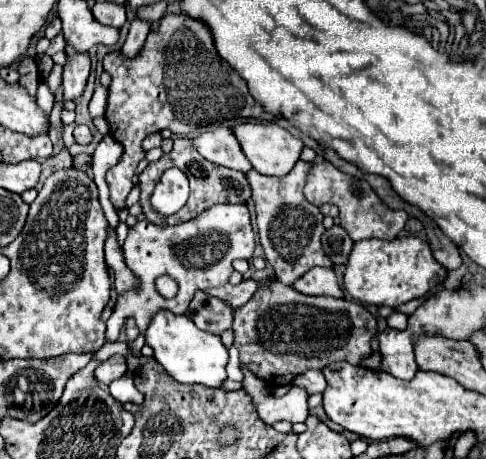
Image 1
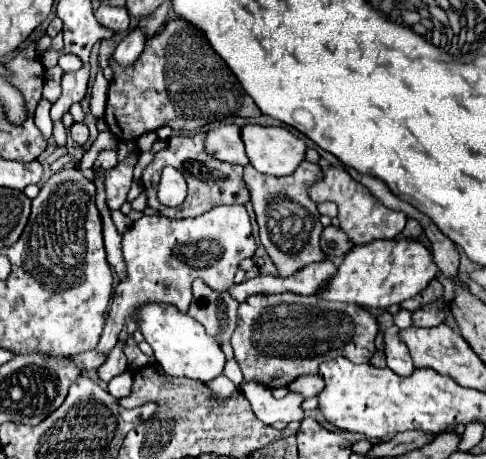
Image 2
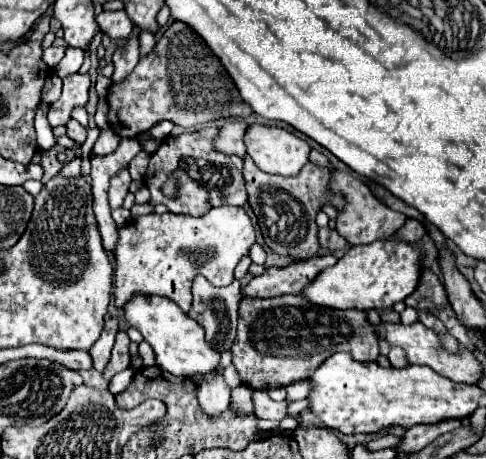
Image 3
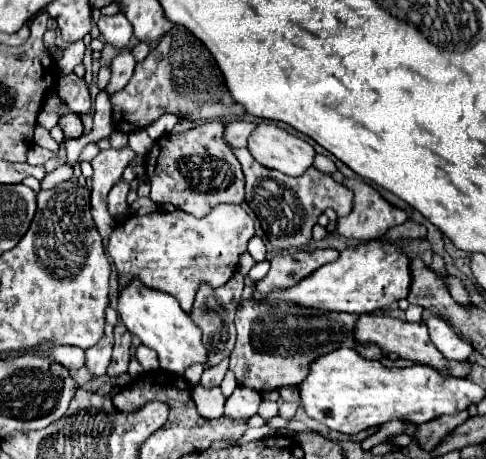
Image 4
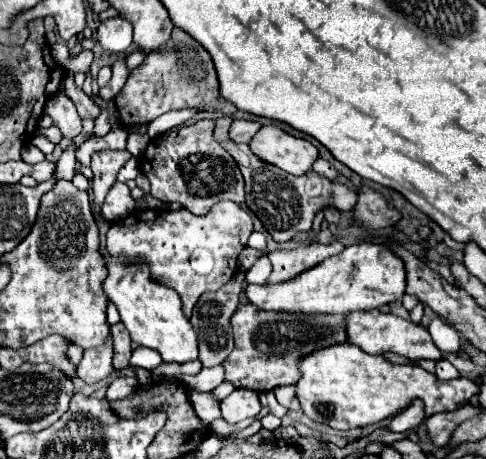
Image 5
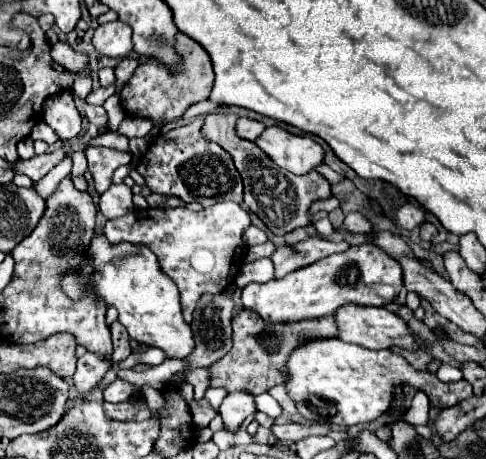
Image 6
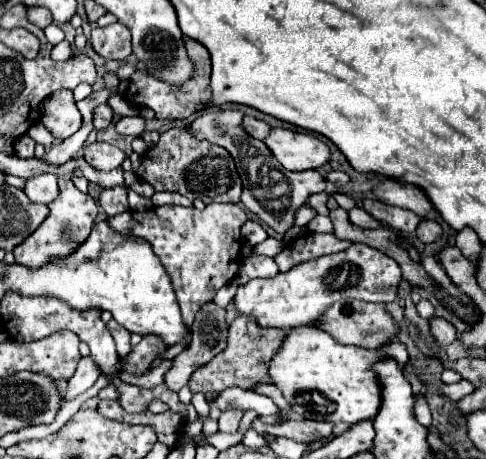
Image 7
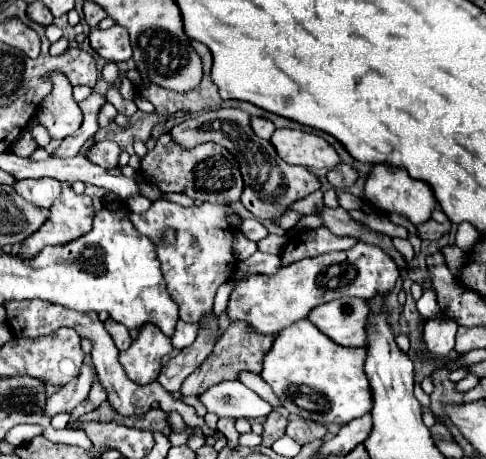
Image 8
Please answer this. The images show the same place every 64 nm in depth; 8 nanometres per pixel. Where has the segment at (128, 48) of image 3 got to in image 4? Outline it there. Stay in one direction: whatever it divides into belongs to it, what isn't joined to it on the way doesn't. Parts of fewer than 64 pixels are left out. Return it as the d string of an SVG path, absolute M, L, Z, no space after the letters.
M128 48L122 50L122 54L118 54L110 64L112 78L110 78L108 86L104 88L104 92L110 96L112 92L118 92L120 88L124 88L134 72L134 66L136 66L136 62L134 62L134 56L130 54L130 50Z

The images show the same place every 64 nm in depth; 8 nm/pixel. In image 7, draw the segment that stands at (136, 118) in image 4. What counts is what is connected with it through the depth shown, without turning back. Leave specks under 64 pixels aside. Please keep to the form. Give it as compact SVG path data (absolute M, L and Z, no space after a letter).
M184 38L184 44L188 52L188 56L194 63L194 70L196 76L194 76L184 83L184 86L170 86L162 80L156 80L154 76L150 76L148 72L136 72L132 78L130 78L130 86L128 86L128 92L126 92L126 100L130 104L142 104L142 106L148 106L156 112L156 118L160 120L166 120L166 118L174 118L174 120L186 120L198 112L202 112L204 104L210 102L212 98L212 90L210 87L210 75L211 75L211 58L208 50L199 42L191 38Z

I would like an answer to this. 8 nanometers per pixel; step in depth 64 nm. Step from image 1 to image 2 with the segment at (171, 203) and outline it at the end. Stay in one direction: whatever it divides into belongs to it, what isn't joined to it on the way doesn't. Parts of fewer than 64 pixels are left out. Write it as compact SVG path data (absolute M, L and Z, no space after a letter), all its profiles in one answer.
M176 168L162 170L162 180L158 184L158 198L166 206L178 206L186 198L186 182Z

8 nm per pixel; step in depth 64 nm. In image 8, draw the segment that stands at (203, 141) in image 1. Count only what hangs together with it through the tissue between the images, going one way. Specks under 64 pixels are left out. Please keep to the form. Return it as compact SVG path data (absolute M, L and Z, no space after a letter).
M252 118L252 130L254 130L260 138L270 140L272 132L276 130L276 126L274 126L272 120L268 120L268 118Z

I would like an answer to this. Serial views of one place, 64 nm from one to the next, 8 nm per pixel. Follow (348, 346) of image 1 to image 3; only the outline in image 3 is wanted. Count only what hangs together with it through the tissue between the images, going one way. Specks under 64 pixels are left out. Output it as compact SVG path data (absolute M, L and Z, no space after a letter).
M302 296L242 298L238 310L238 334L232 346L232 364L244 386L270 390L308 380L316 366L336 352L350 352L360 362L378 360L378 338L364 312L334 310L310 304Z

